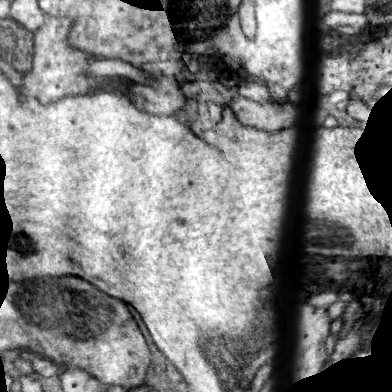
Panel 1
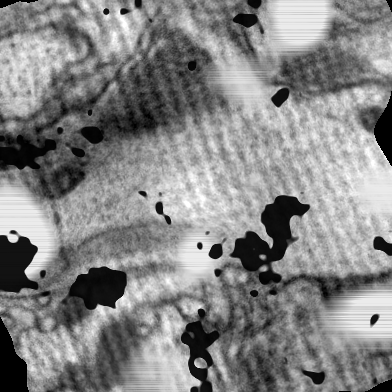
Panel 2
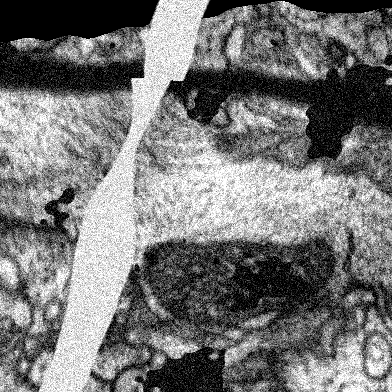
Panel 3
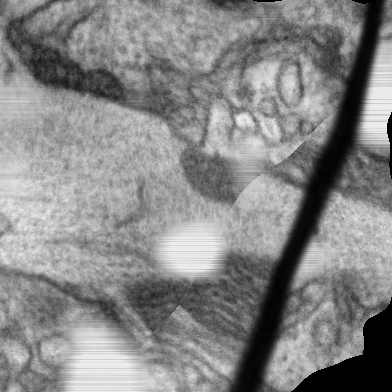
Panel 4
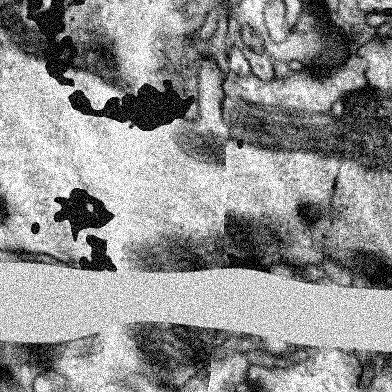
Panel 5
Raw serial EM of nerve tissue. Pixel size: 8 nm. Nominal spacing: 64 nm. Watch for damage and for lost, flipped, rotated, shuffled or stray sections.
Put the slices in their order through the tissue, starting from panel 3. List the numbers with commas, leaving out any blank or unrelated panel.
3, 4, 5, 2, 1

